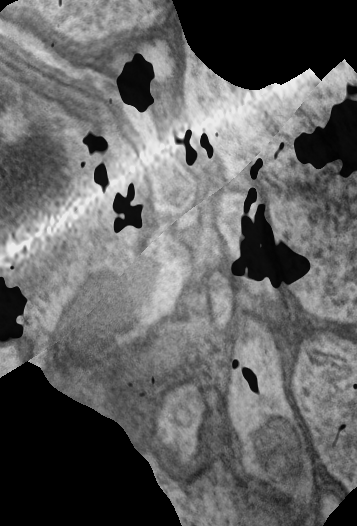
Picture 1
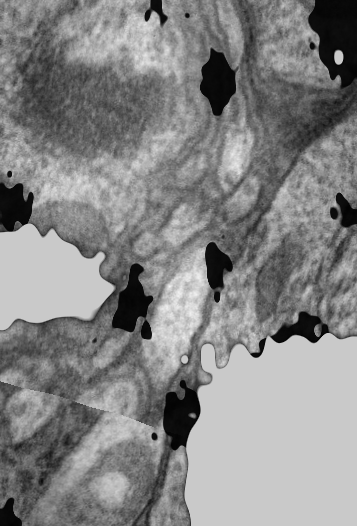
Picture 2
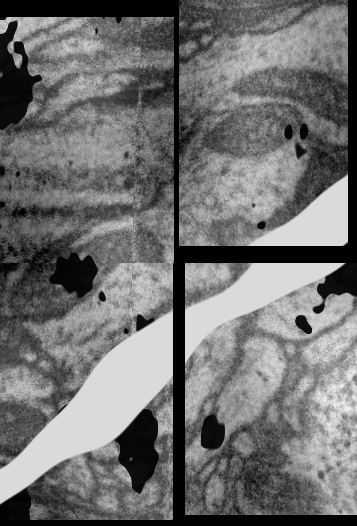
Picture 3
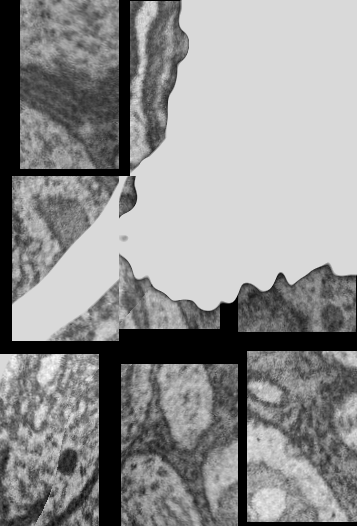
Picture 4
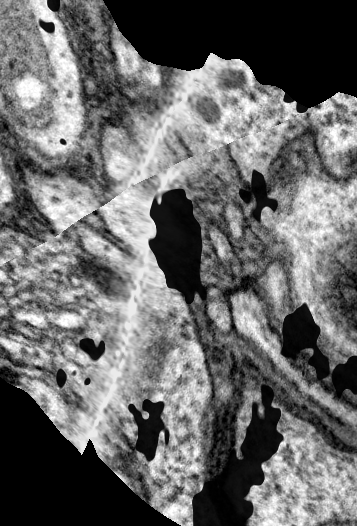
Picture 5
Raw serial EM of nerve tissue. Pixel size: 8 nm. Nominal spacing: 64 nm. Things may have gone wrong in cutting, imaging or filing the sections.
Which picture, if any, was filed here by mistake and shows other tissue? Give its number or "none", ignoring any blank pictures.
3

